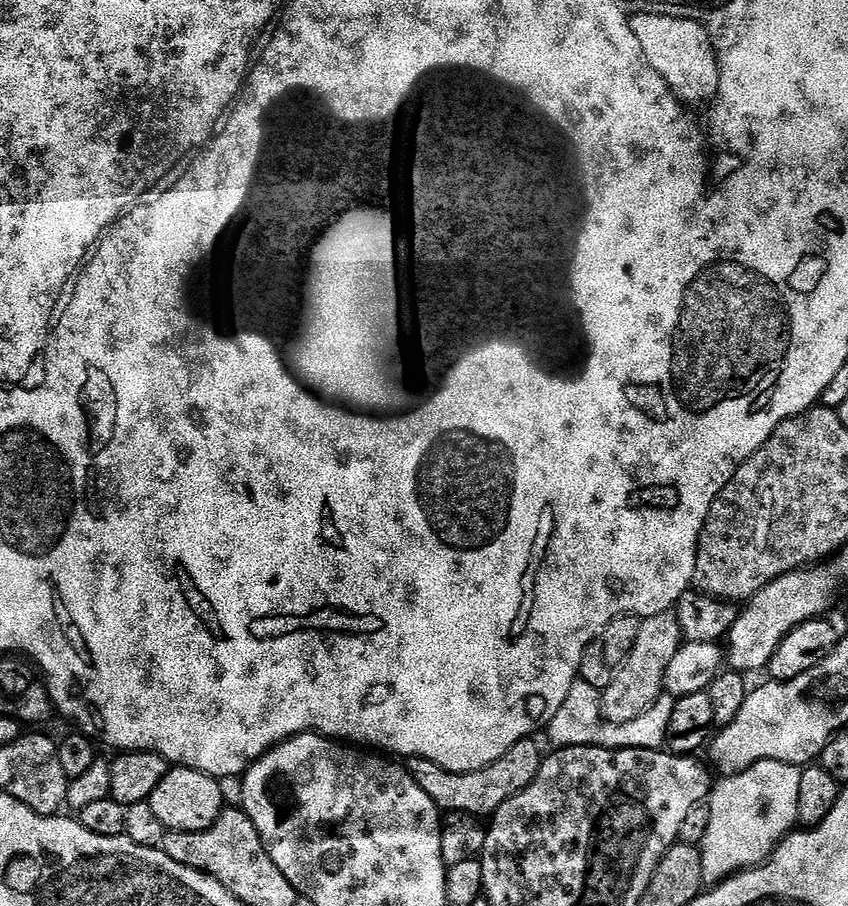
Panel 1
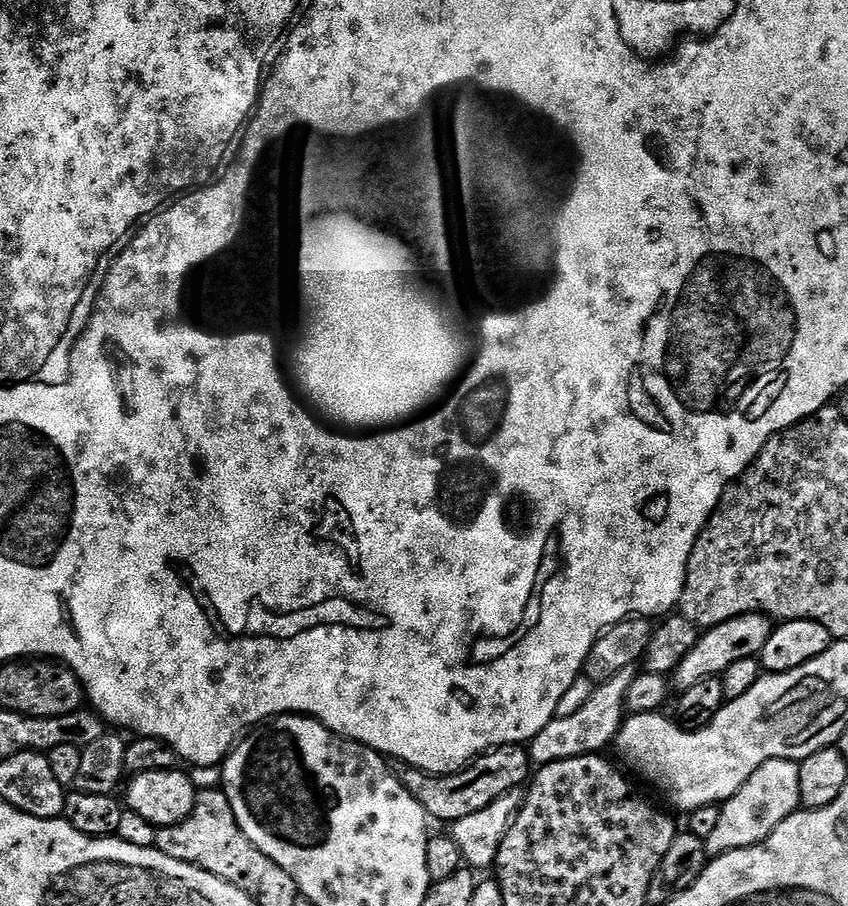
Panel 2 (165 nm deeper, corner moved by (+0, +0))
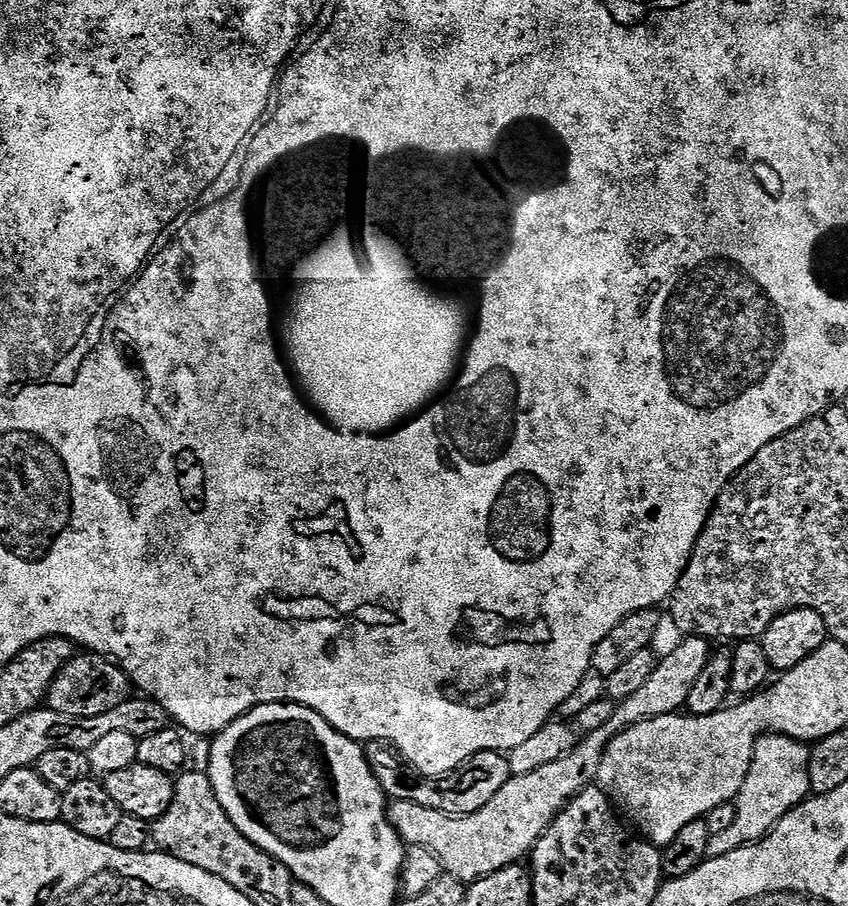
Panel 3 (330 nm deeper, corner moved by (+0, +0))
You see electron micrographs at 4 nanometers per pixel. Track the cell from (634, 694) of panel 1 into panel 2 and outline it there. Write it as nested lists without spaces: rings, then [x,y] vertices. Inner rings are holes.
[[[635,667],[622,670],[622,674],[614,674],[614,678],[610,678],[605,684],[597,684],[591,689],[586,698],[586,702],[582,702],[582,706],[578,706],[578,710],[574,710],[574,714],[569,716],[557,716],[555,720],[550,721],[544,729],[533,740],[530,741],[530,755],[533,765],[539,766],[549,764],[550,762],[562,762],[566,758],[578,758],[579,756],[590,756],[593,754],[603,753],[604,747],[611,745],[615,741],[616,736],[620,732],[620,726],[626,719],[626,709],[624,699],[630,690],[630,684],[634,682],[634,678],[638,672]]]

